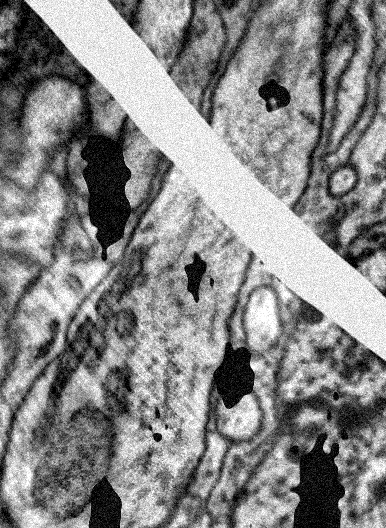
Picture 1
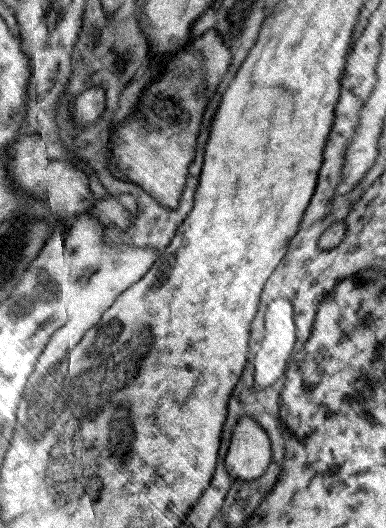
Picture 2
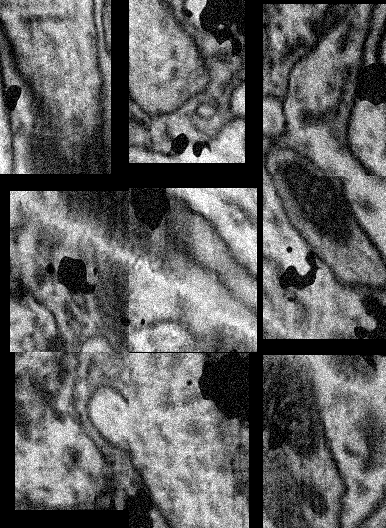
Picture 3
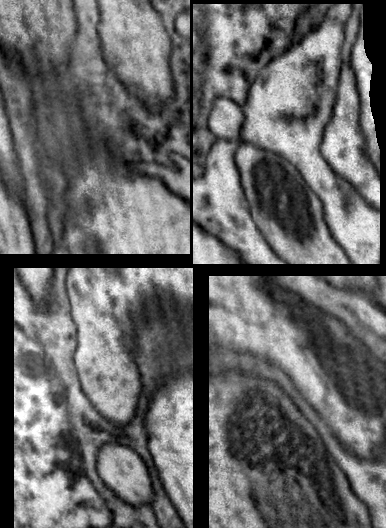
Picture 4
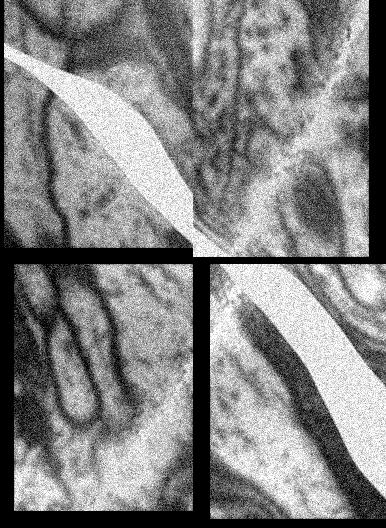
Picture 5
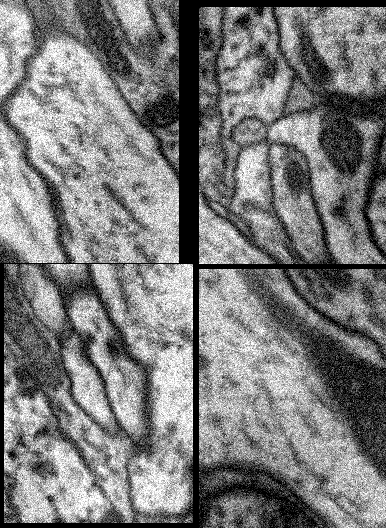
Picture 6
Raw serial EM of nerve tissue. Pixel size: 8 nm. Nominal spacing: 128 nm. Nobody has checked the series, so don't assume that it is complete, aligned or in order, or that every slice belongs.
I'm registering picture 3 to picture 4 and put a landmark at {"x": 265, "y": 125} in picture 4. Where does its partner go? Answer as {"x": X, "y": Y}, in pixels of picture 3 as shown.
{"x": 293, "y": 117}

